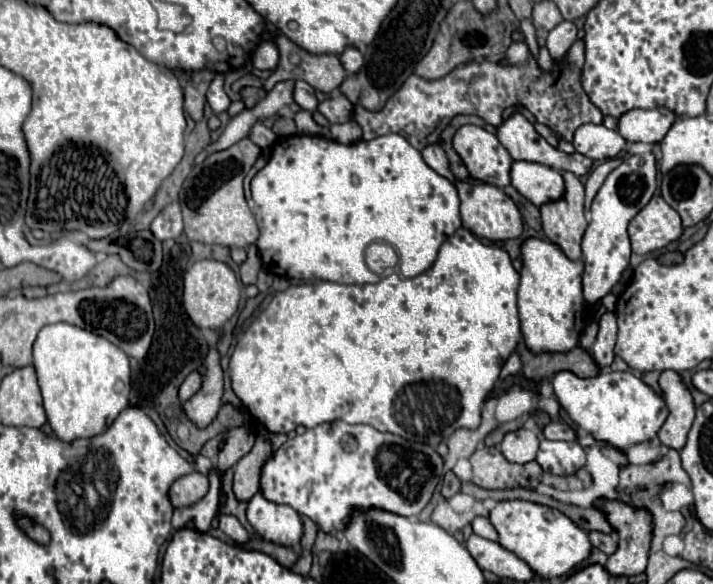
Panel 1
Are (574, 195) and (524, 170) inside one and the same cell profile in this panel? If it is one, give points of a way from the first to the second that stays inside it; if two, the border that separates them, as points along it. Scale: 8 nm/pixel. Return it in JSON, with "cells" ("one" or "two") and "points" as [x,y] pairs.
{"cells":"two","points":[[539,208],[540,205],[543,205],[544,203],[555,201],[556,199],[560,199],[560,197],[564,196],[565,187],[563,172]]}

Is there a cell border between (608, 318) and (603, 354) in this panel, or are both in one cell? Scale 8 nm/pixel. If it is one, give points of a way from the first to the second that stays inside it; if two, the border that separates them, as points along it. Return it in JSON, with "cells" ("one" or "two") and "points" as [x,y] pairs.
{"cells":"one","points":[[599,352]]}

